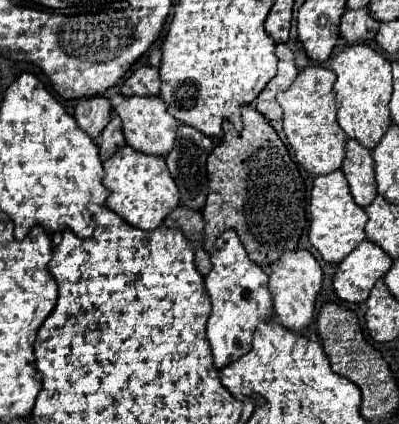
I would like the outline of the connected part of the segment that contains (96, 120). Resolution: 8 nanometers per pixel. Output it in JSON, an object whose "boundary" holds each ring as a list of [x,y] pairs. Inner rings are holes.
{"boundary":[[[94,96],[94,98],[82,98],[78,100],[78,106],[74,110],[74,118],[78,126],[92,138],[96,140],[98,134],[102,134],[104,126],[112,118],[112,106],[104,96]]]}

